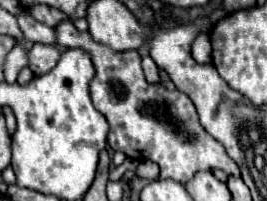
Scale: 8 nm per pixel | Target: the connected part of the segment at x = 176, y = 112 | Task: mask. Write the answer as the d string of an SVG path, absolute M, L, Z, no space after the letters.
M63 20L55 26L59 46L71 46L87 50L95 64L95 80L91 80L93 106L107 116L109 122L109 146L123 152L131 160L153 160L161 168L161 178L171 178L179 184L191 180L195 172L221 168L227 174L239 174L237 164L227 156L225 148L209 136L199 124L191 98L179 90L167 90L163 86L149 84L141 70L141 58L135 50L115 52L113 48L99 44L89 32L79 32L71 20Z

